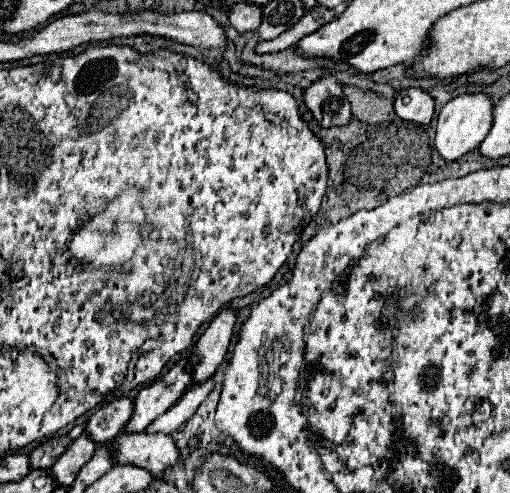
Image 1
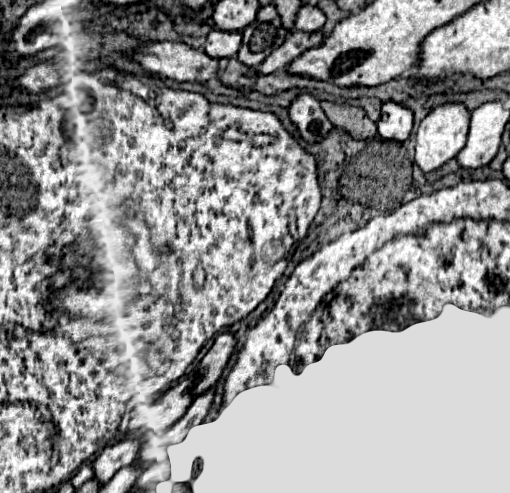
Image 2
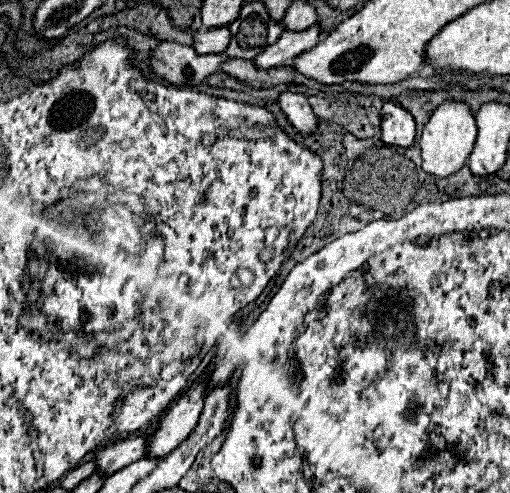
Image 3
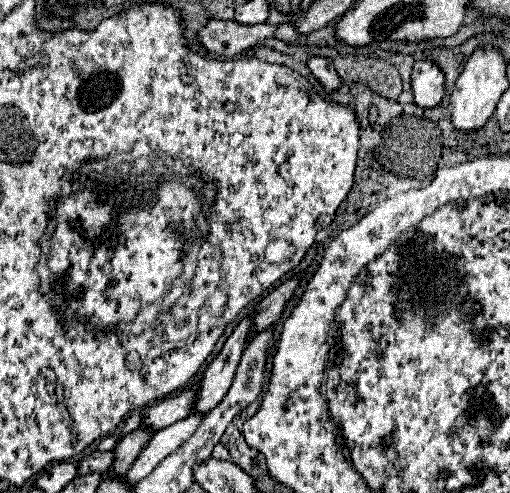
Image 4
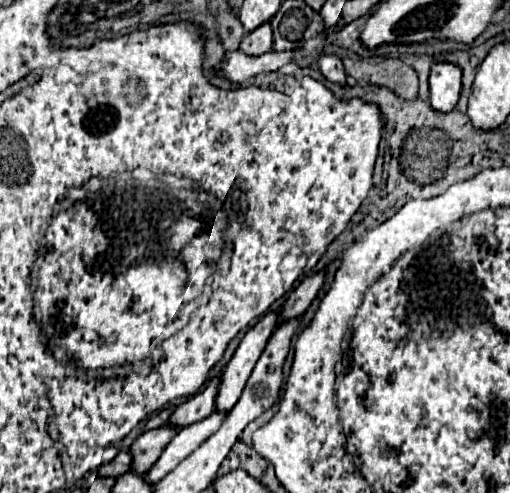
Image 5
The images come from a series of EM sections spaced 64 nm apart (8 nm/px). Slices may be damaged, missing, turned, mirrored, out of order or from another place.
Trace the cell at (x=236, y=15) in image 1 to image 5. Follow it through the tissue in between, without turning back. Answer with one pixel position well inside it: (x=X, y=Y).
(x=260, y=41)

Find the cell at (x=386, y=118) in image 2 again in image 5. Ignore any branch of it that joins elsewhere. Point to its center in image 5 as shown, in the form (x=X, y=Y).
(x=445, y=77)

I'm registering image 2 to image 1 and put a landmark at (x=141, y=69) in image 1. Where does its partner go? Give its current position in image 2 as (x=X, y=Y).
(x=117, y=102)

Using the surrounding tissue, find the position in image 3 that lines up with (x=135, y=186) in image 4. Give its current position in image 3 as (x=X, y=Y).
(x=98, y=205)

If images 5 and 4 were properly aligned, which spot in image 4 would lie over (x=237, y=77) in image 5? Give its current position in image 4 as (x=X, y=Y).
(x=235, y=43)

